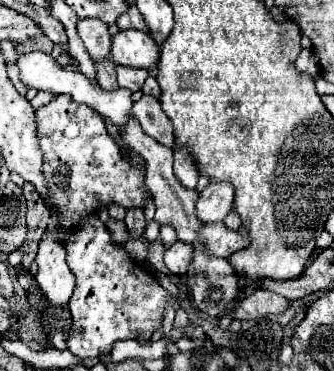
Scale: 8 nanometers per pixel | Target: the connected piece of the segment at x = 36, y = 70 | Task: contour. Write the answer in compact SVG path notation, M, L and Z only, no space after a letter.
M21 53L17 55L17 67L19 67L19 79L27 89L37 89L37 91L51 91L51 93L67 93L73 97L73 101L83 103L93 107L95 111L99 111L105 119L109 119L113 125L123 127L131 115L131 93L127 93L125 89L117 89L117 91L105 91L101 89L97 83L91 83L83 73L79 71L65 71L63 67L59 67L55 63L55 59L47 53Z

